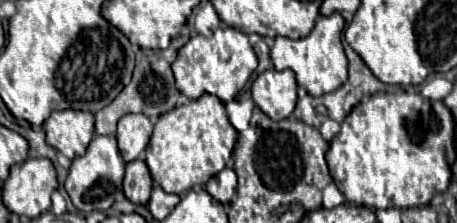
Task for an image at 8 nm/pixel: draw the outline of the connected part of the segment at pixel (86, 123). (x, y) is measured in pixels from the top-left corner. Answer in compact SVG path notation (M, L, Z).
M52 111L44 123L46 143L66 155L68 159L86 153L90 139L94 137L94 115L86 111Z

